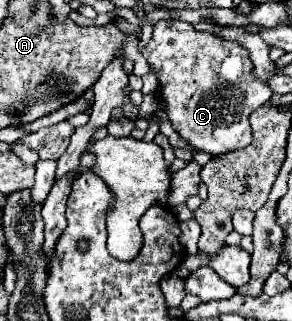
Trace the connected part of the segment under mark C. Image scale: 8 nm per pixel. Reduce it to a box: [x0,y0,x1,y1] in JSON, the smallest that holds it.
[144,18,272,154]

